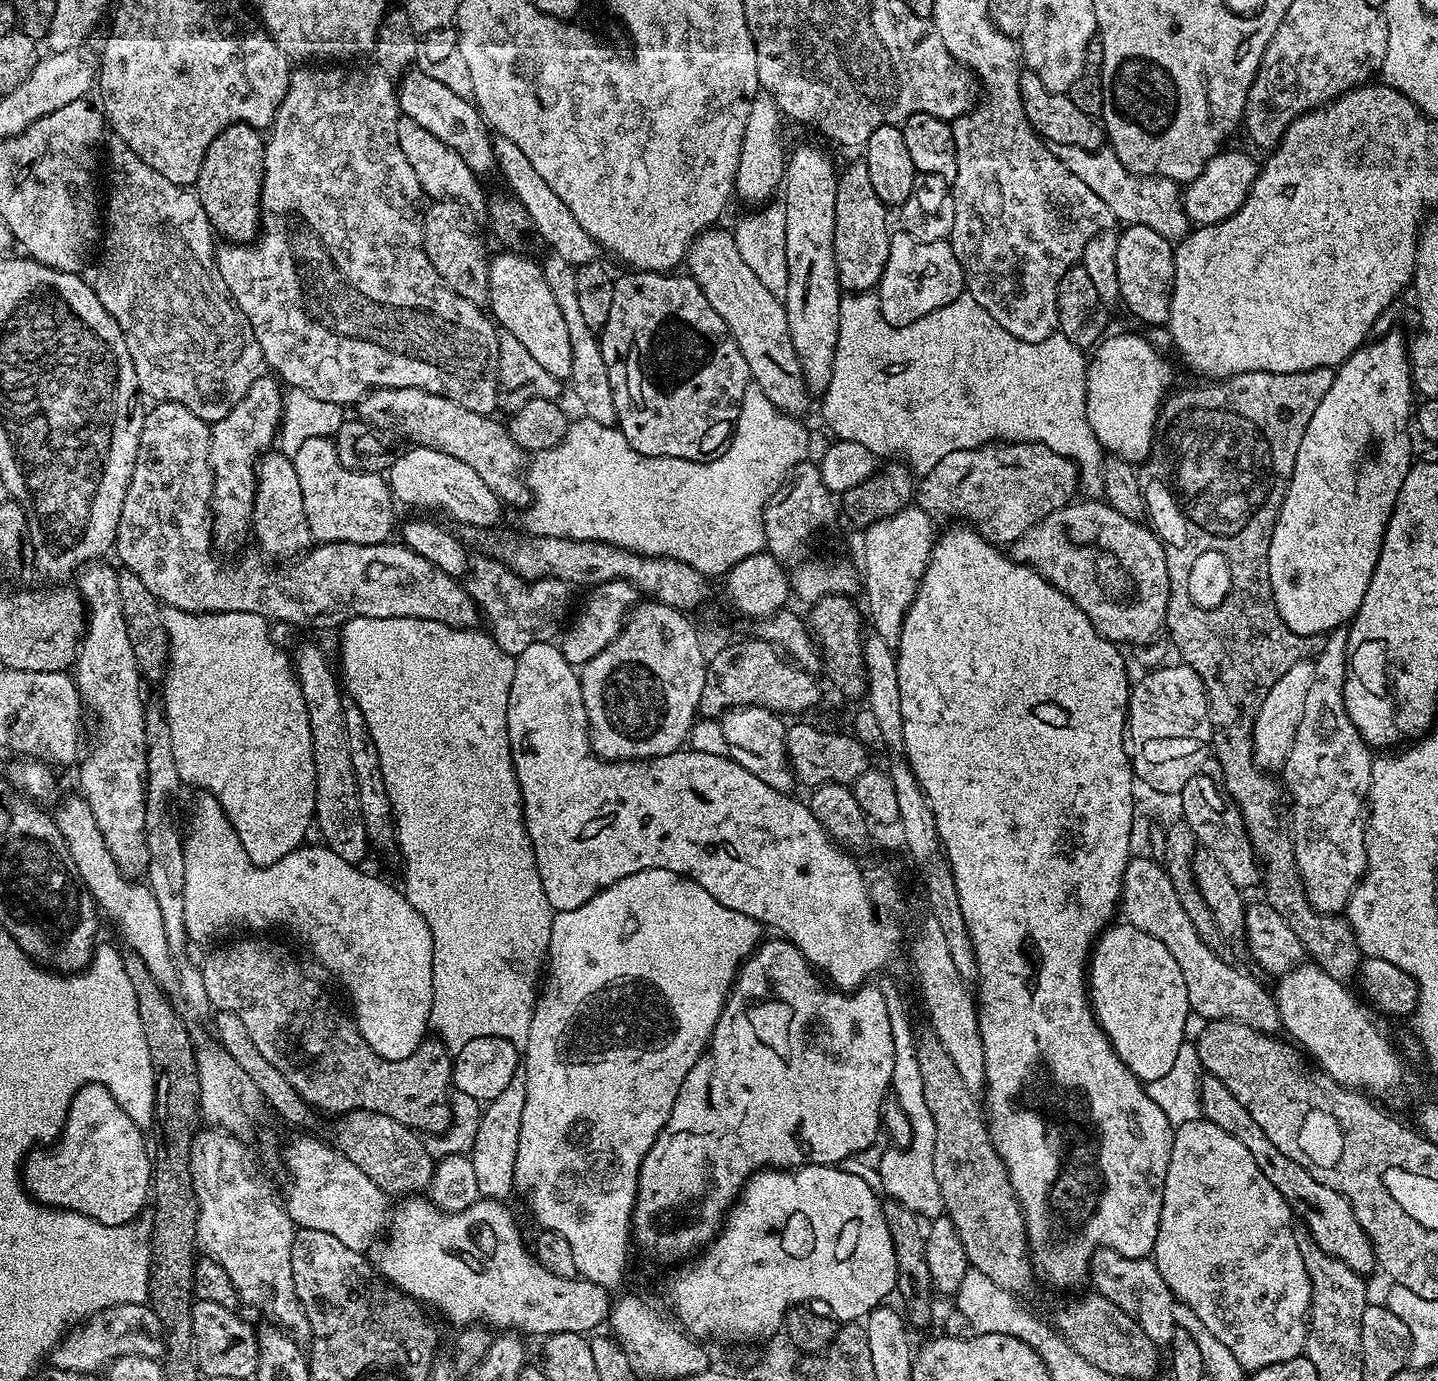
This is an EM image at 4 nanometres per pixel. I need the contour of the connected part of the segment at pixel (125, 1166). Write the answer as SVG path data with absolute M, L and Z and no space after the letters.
M87 1084L82 1086L82 1090L78 1090L78 1094L74 1096L68 1113L66 1114L66 1122L64 1129L60 1132L59 1140L55 1141L51 1146L41 1146L32 1149L27 1156L24 1157L22 1165L22 1179L24 1182L24 1189L33 1200L40 1204L46 1204L49 1208L64 1208L68 1212L77 1212L83 1216L94 1218L98 1222L102 1222L106 1226L122 1226L123 1224L130 1224L133 1220L141 1215L140 1212L150 1200L150 1189L152 1187L152 1177L154 1175L154 1160L150 1155L150 1148L148 1152L148 1144L144 1141L145 1133L135 1122L130 1118L130 1114L124 1112L124 1108L116 1101L114 1094L110 1094L108 1088L102 1087L101 1084Z

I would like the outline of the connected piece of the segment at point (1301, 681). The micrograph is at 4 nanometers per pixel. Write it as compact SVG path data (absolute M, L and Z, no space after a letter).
M1303 660L1290 666L1290 670L1274 682L1270 694L1266 694L1266 702L1262 702L1262 710L1258 710L1252 735L1252 756L1261 772L1279 773L1287 762L1294 746L1294 734L1298 734L1298 722L1302 722L1302 710L1306 710L1306 690L1310 690L1310 682L1314 682L1314 663Z

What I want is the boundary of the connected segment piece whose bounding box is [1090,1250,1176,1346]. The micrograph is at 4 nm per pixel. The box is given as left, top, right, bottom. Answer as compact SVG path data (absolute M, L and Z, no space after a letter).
M1100 1250L1095 1253L1090 1264L1090 1280L1096 1283L1095 1291L1104 1296L1114 1306L1118 1306L1130 1318L1142 1326L1142 1330L1158 1346L1168 1346L1172 1342L1172 1330L1176 1327L1172 1305L1174 1297L1166 1286L1158 1270L1155 1259L1134 1260L1117 1252Z

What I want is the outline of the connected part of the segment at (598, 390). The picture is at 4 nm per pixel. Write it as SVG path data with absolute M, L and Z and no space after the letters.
M548 254L542 260L546 286L554 293L558 302L558 310L562 310L562 318L566 322L566 330L570 333L570 350L574 350L570 374L572 375L570 387L580 403L580 408L585 417L594 422L602 422L602 426L613 426L616 424L616 411L614 410L614 392L610 390L610 374L606 370L606 362L602 358L599 335L586 326L578 303L578 289L576 285L577 265L566 262L566 258L555 254Z

